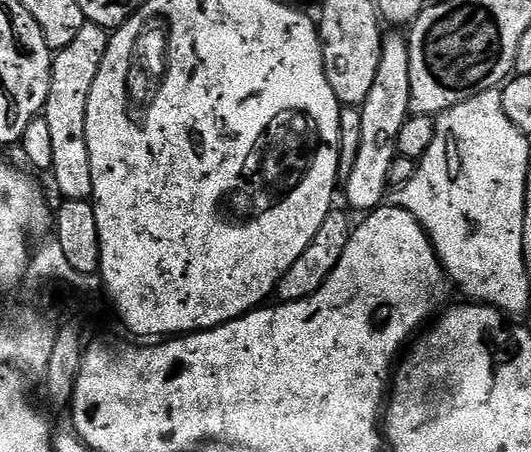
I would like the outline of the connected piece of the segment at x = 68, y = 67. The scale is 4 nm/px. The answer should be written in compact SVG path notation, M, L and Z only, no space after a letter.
M86 23L83 31L75 35L67 47L56 50L51 71L51 87L47 95L47 103L43 115L51 130L51 144L53 150L53 167L51 176L57 184L60 195L66 201L88 201L93 196L91 183L91 155L87 151L87 99L91 95L91 87L95 84L95 75L99 75L99 63L103 63L103 55L109 46L110 30Z

